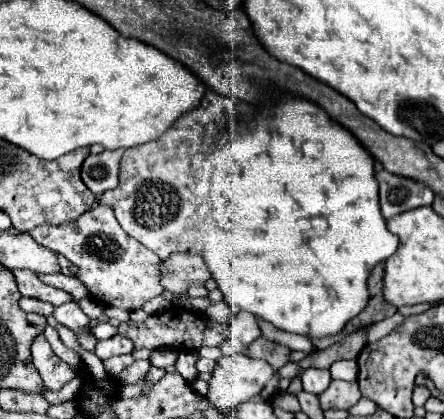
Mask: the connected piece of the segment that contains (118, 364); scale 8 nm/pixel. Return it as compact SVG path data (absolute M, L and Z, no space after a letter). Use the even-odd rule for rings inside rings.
M124 354L124 356L114 356L112 360L106 360L104 366L106 366L106 370L110 372L110 376L118 378L120 372L126 370L126 366L130 366L132 362L134 362L134 356L132 356L132 354Z

